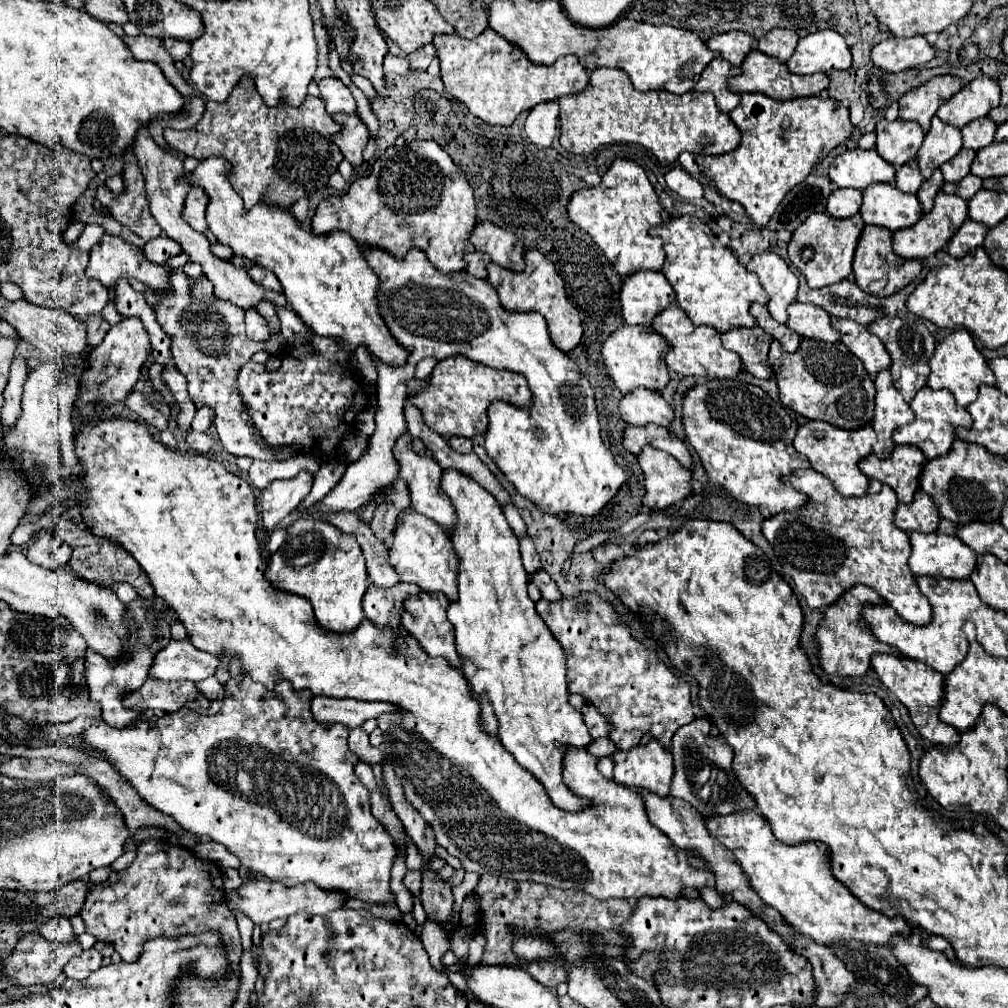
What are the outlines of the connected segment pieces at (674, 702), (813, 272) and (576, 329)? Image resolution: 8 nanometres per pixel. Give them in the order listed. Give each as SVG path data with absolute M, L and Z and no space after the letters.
M584 592L578 594L576 598L560 598L556 602L550 600L540 600L536 602L536 610L540 618L546 622L554 638L560 642L564 654L566 654L566 680L568 680L568 690L572 694L584 696L586 702L594 704L602 716L614 726L610 732L610 740L620 748L620 750L630 750L640 744L644 734L652 734L656 740L660 740L666 748L670 748L670 740L674 732L690 724L694 720L692 712L692 702L690 702L690 684L682 678L678 678L660 658L654 650L648 650L638 642L630 628L624 626L618 616L614 606L604 600L596 592Z
M810 214L788 242L788 258L804 274L810 288L824 288L846 280L852 274L852 258L862 228L864 220L860 214L844 220L836 220L830 214Z
M538 250L526 252L526 268L524 272L508 272L506 268L500 268L498 264L488 264L488 282L494 286L494 290L500 296L500 304L510 312L540 312L548 322L548 334L552 338L552 344L568 354L580 344L582 338L582 320L578 310L570 304L566 292L564 292L564 280L556 272L554 264Z

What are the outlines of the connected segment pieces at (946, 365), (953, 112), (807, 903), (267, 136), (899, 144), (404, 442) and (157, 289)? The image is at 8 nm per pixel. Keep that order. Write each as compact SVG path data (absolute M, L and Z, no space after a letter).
M966 330L952 332L944 342L940 342L936 346L934 356L930 358L930 368L932 368L932 374L928 378L928 386L932 390L940 390L940 388L950 390L956 398L956 404L964 406L964 408L976 400L978 388L982 384L986 384L986 386L996 384L996 378L994 378L994 374L988 366L988 360L980 354L980 350L976 348L972 336Z
M980 76L966 84L952 100L942 104L936 116L954 128L962 128L976 118L988 116L988 112L996 106L1000 106L1000 90L996 80Z
M754 810L754 812L732 812L726 816L710 816L706 818L708 832L724 844L732 854L736 864L740 864L742 872L750 880L750 888L762 898L764 904L776 908L782 918L798 932L814 938L820 944L830 944L834 940L860 940L860 942L874 942L874 944L888 944L894 934L910 936L910 926L904 918L888 918L882 912L866 908L842 882L838 882L830 868L830 848L822 842L802 842L794 846L786 846L778 842L770 832L768 822Z
M244 76L226 102L206 102L206 112L192 130L168 128L164 130L164 138L170 150L180 156L192 156L196 160L218 156L228 160L232 166L228 180L242 196L246 210L254 204L288 210L300 198L324 188L328 178L338 170L344 156L332 142L332 136L340 130L342 126L324 110L322 98L308 96L300 108L286 104L268 108L256 92L254 82Z
M880 120L876 126L876 134L876 152L896 168L912 160L924 140L922 128L914 122L904 120Z
M406 432L404 436L398 438L398 444L394 446L394 456L400 462L400 478L404 478L408 482L410 494L412 494L412 508L432 520L436 520L448 534L450 528L454 528L454 506L450 504L450 498L440 490L440 480L442 480L442 468L438 466L436 460L428 458L428 456L420 456L412 450L412 438Z
M104 234L104 236L100 238L100 242L98 242L96 246L92 246L92 250L90 250L90 262L88 262L86 274L88 274L90 278L100 280L106 288L114 288L116 278L136 278L136 280L144 282L144 284L156 294L156 296L150 296L150 302L148 302L148 306L150 306L152 310L154 310L156 304L160 302L158 296L170 292L170 270L166 270L164 266L158 266L158 264L152 264L150 260L146 260L144 252L142 252L138 246L132 246L130 242L124 242L120 236Z

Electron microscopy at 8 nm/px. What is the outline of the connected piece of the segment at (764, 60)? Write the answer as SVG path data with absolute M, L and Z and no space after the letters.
M750 50L744 64L742 64L742 74L734 76L728 80L728 88L736 94L744 92L760 92L766 94L774 100L790 100L790 98L804 98L804 96L818 96L824 88L828 86L828 76L826 74L810 74L810 76L798 76L788 70L786 64L780 60L762 54L758 50Z

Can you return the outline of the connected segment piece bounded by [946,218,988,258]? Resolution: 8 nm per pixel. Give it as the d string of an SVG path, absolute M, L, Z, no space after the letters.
M966 220L958 232L952 236L952 240L948 242L948 254L956 256L956 258L962 258L966 256L968 252L972 252L974 248L982 246L984 238L986 238L986 232L988 232L988 226L980 224L980 222L974 222L974 220Z

